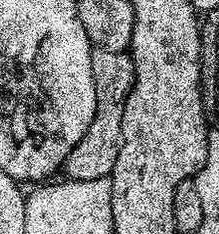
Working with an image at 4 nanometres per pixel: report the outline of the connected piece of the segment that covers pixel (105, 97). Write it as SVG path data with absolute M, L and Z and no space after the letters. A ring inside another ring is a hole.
M94 49L91 56L91 76L95 80L95 120L87 128L83 140L71 148L63 167L71 181L103 180L112 175L115 160L121 147L121 129L123 128L123 108L135 80L133 60L126 52L107 52Z

